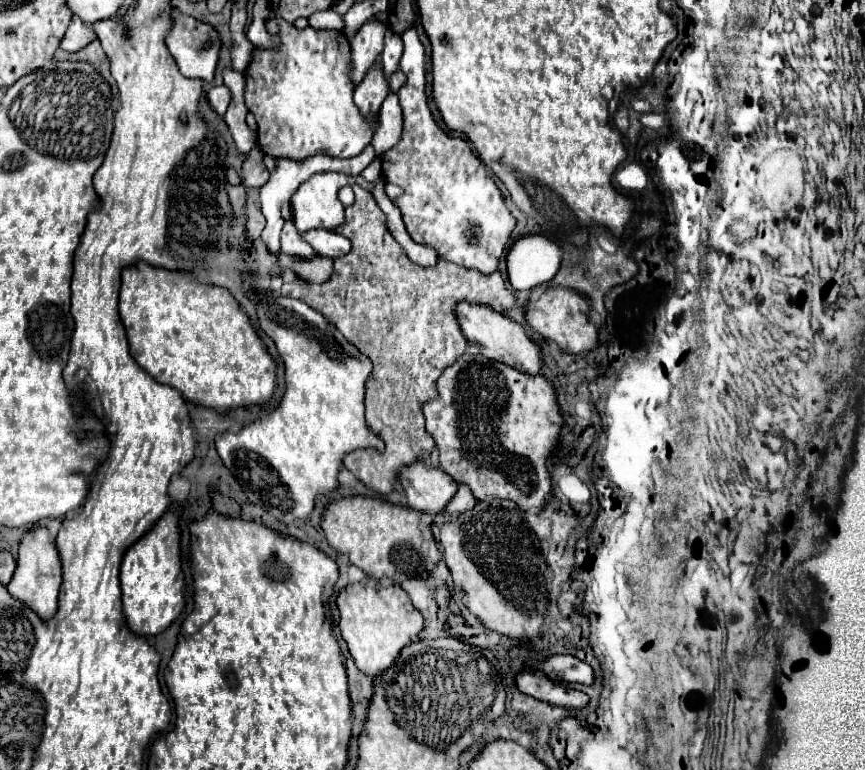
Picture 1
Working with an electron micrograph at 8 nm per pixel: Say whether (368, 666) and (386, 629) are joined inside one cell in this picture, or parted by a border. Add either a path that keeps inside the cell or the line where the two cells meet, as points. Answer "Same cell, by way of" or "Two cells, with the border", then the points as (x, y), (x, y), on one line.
Same cell, by way of (385, 650)

